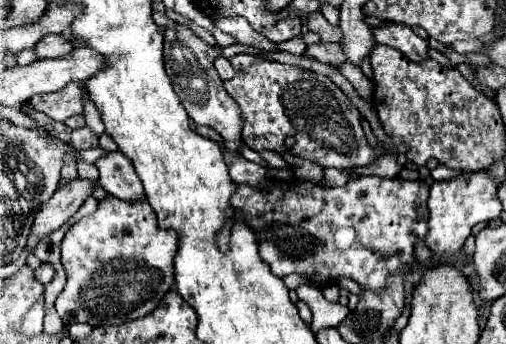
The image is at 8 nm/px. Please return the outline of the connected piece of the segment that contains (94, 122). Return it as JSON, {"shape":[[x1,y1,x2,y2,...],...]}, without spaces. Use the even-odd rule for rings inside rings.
{"shape":[[85,95,85,113,83,113,85,121,87,121,87,127,95,133,95,135,101,135,105,131,103,127,103,121,101,121,101,115,97,111,97,107,93,105,93,101]]}

